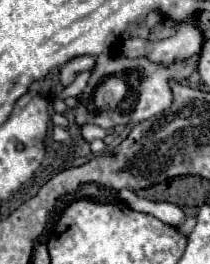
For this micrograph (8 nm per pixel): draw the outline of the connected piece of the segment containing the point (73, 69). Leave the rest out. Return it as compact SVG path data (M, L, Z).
M81 55L81 57L75 57L75 59L67 61L67 63L61 67L61 73L59 73L61 85L63 85L63 87L71 85L79 73L89 71L93 65L95 65L95 57L91 57L91 55Z

